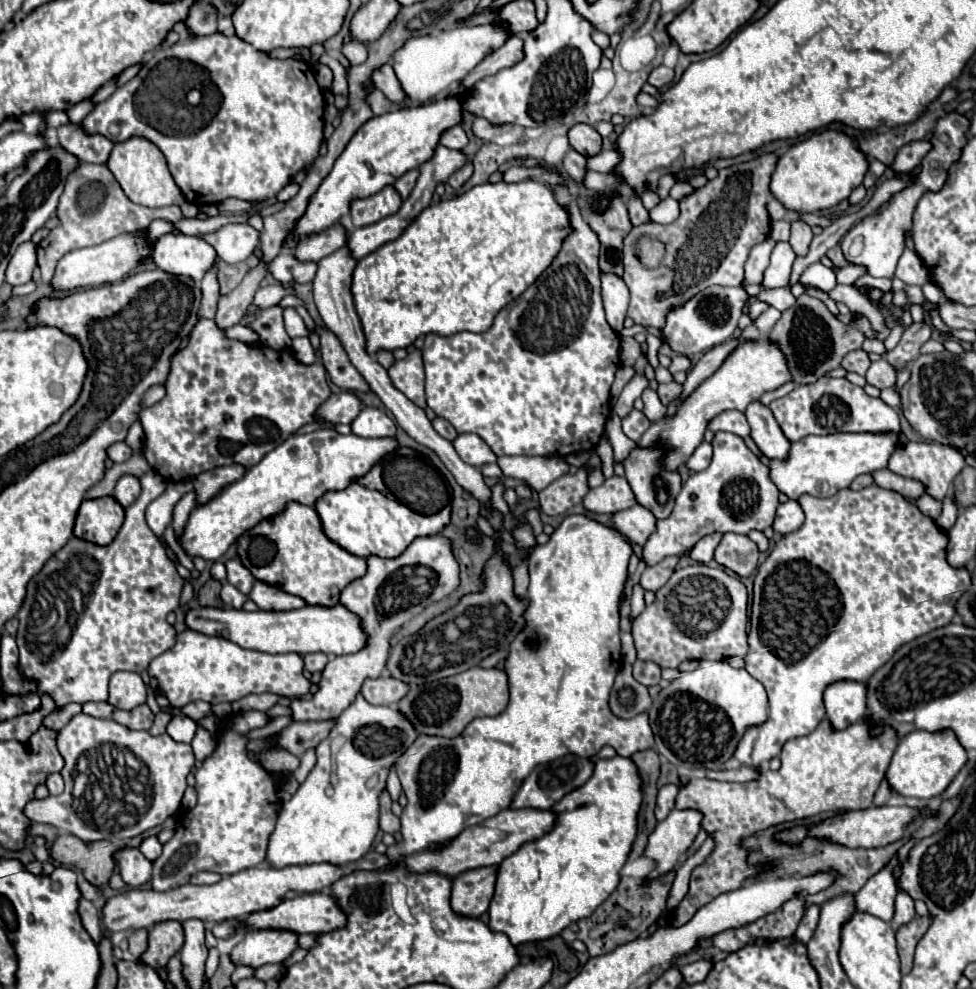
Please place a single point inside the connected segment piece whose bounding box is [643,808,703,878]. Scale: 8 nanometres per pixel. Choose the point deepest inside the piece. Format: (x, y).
(673, 836)

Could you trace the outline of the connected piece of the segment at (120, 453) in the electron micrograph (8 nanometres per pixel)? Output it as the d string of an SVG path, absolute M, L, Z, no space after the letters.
M115 442L107 448L107 456L113 460L113 462L125 462L129 456L131 456L131 448L125 444L125 442Z

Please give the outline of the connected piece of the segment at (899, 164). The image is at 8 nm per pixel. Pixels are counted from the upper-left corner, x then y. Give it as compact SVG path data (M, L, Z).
M917 140L917 142L911 142L907 146L903 146L899 152L897 152L897 158L895 162L891 164L895 168L895 172L903 174L903 172L911 172L915 166L921 164L921 160L925 158L925 154L933 148L933 144L929 140Z

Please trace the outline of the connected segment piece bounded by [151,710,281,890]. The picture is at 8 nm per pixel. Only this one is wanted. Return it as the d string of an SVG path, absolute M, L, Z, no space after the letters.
M263 710L239 712L231 726L217 732L215 752L203 760L195 772L197 804L179 820L173 838L163 846L163 854L153 862L153 890L173 890L201 872L199 862L211 858L211 870L229 876L239 870L257 866L265 860L265 850L279 812L279 780L249 756L247 732L263 728L271 716Z

